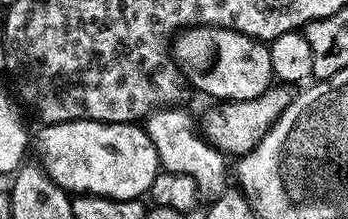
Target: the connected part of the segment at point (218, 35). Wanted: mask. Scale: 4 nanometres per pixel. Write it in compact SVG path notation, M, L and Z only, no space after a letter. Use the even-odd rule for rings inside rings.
M191 26L175 38L172 53L191 86L216 101L255 100L269 91L275 80L269 46L236 30Z

